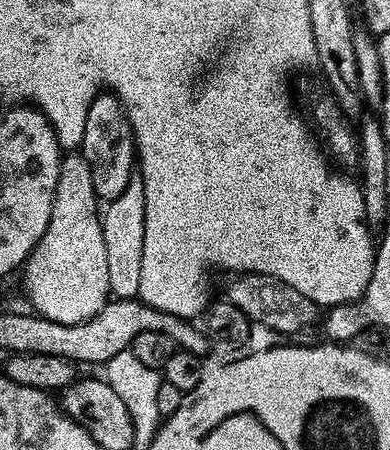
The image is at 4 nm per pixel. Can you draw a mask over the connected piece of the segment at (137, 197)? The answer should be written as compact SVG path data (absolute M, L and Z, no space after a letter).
M138 167L132 169L129 184L103 210L101 223L105 238L106 265L109 266L110 293L118 299L133 299L140 294L142 246L145 244L145 179Z

